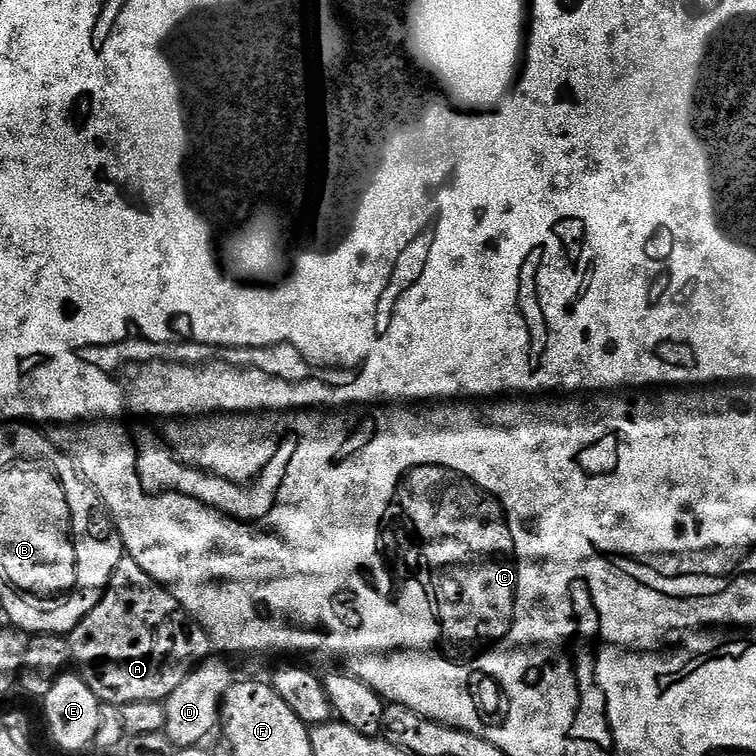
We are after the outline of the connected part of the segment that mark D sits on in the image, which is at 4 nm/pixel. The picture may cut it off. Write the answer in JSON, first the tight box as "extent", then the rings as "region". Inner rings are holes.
{"extent":[162,658,234,750],"region":[[[209,658],[203,664],[197,664],[189,676],[182,678],[182,683],[174,690],[174,694],[162,701],[166,710],[166,726],[163,733],[170,738],[177,750],[203,745],[204,739],[212,731],[217,731],[224,693],[229,692],[234,683],[232,668],[227,662],[229,663],[224,658]]]}

